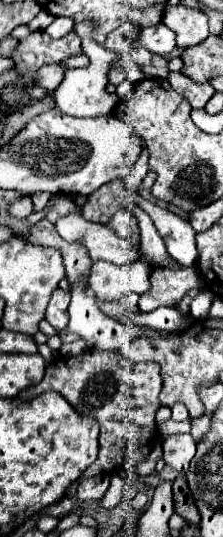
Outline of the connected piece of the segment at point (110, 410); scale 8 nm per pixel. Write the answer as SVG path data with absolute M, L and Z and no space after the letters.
M86 349L76 357L60 357L46 367L44 379L20 393L28 401L46 391L60 393L78 413L100 421L100 453L98 459L84 471L80 479L114 471L114 457L124 451L128 443L146 445L156 433L154 415L160 407L158 395L162 389L160 367L156 363L134 363L118 351Z

